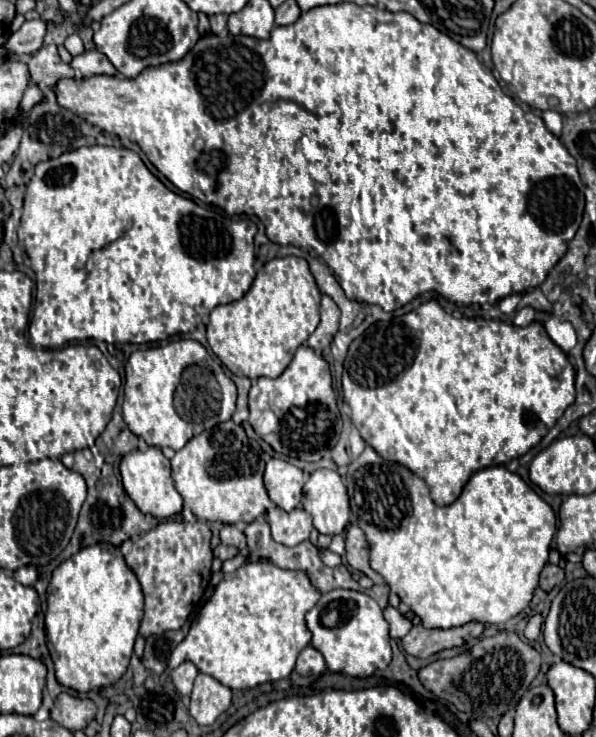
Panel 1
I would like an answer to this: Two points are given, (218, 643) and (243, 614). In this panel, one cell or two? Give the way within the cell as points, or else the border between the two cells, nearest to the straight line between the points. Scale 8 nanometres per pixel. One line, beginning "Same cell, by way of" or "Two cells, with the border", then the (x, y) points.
Same cell, by way of (216, 633), (229, 626)

